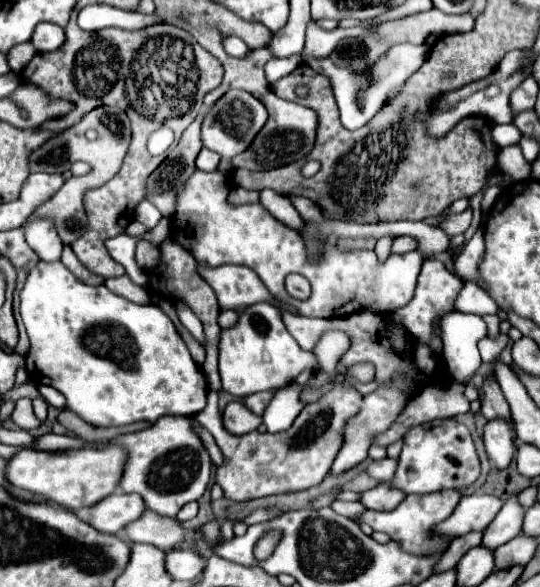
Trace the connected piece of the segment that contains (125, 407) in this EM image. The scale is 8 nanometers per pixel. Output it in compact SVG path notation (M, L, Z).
M38 262L28 278L26 278L26 284L22 288L22 294L20 294L20 314L22 314L22 322L26 326L26 332L30 336L30 350L26 354L26 370L30 372L28 376L36 382L36 384L44 384L44 386L52 386L56 388L58 392L62 392L66 396L66 402L68 402L68 408L72 412L76 412L80 418L84 418L86 422L90 422L92 426L124 426L124 424L132 424L132 422L138 422L138 420L146 420L146 422L156 422L158 418L162 416L168 416L168 414L180 414L180 416L194 416L198 414L204 406L206 406L206 376L202 372L202 366L198 366L184 340L180 338L180 334L176 332L172 320L154 304L144 304L144 306L138 306L122 296L116 296L112 294L104 284L102 286L88 286L84 282L80 282L62 262Z

